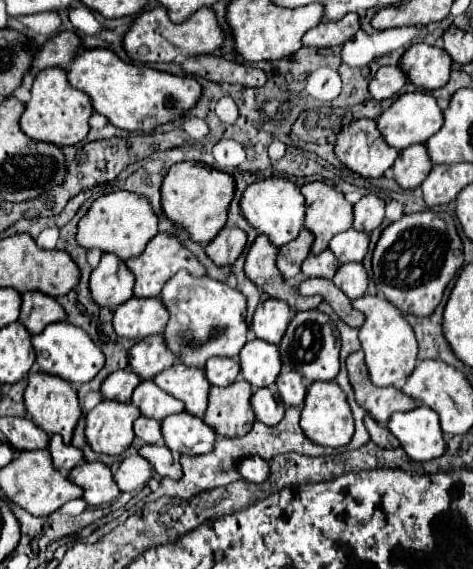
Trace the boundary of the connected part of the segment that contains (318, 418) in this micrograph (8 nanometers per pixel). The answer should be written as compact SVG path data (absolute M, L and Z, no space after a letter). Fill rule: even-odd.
M334 381L308 385L302 415L300 415L300 427L310 441L324 445L324 447L342 447L352 439L354 419L352 419L350 407L346 403L344 391Z

